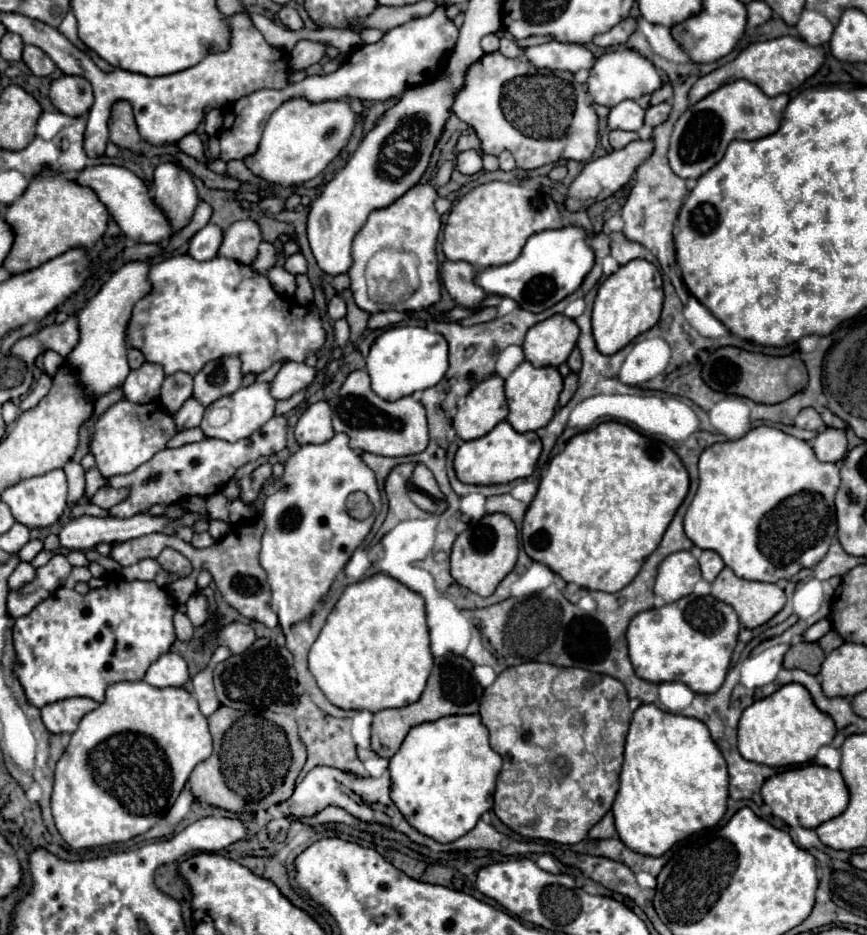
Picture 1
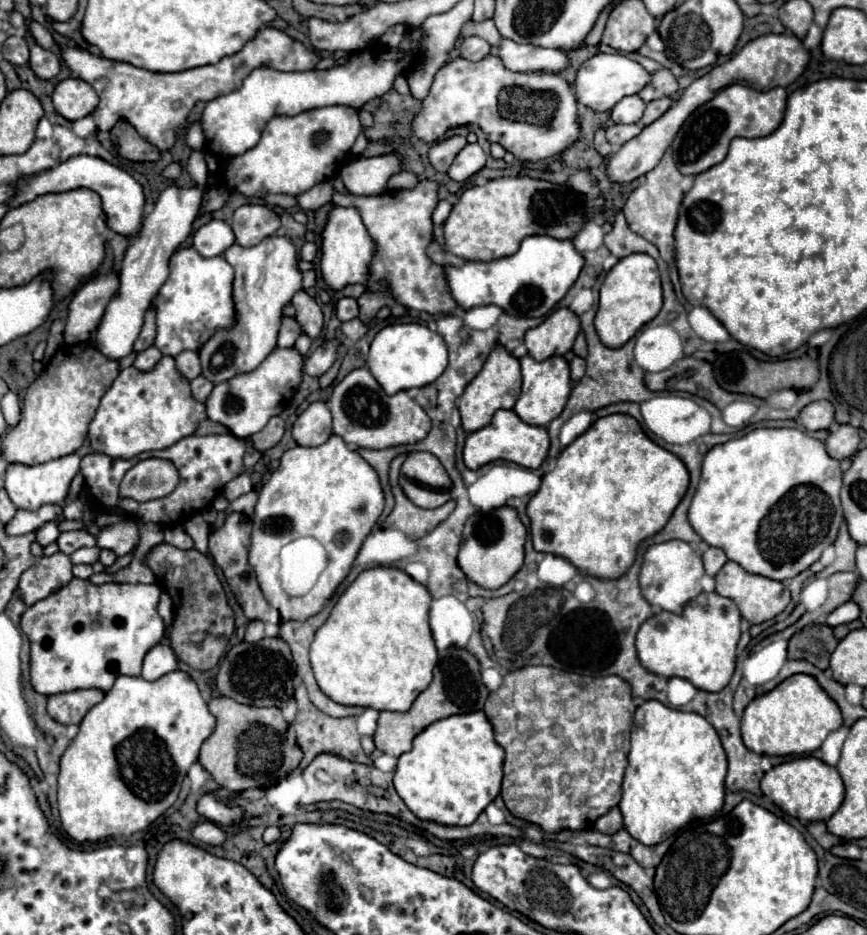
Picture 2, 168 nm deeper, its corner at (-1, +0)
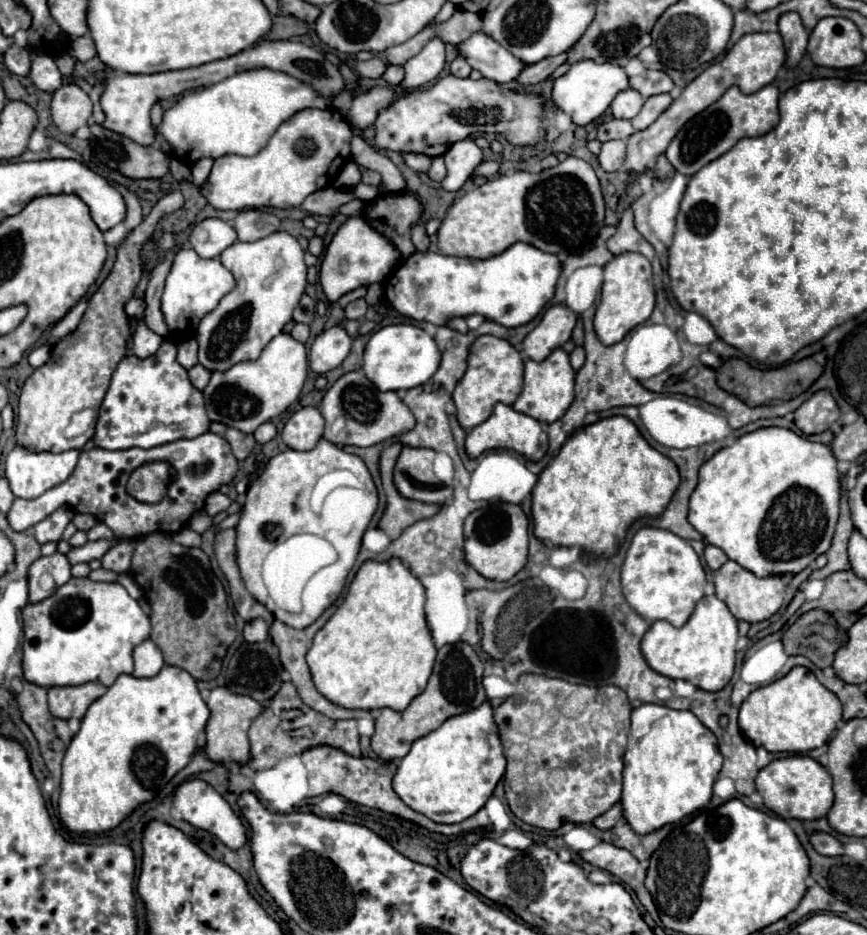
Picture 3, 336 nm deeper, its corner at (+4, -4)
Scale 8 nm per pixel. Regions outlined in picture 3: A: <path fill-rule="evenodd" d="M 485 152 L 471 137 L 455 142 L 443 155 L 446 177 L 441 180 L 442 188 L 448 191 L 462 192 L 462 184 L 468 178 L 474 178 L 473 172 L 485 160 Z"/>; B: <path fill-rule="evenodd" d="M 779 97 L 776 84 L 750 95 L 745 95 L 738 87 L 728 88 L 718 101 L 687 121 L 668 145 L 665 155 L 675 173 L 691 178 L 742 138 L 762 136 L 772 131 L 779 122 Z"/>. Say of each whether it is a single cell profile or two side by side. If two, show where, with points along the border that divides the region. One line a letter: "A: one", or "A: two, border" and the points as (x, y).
A: one
B: one

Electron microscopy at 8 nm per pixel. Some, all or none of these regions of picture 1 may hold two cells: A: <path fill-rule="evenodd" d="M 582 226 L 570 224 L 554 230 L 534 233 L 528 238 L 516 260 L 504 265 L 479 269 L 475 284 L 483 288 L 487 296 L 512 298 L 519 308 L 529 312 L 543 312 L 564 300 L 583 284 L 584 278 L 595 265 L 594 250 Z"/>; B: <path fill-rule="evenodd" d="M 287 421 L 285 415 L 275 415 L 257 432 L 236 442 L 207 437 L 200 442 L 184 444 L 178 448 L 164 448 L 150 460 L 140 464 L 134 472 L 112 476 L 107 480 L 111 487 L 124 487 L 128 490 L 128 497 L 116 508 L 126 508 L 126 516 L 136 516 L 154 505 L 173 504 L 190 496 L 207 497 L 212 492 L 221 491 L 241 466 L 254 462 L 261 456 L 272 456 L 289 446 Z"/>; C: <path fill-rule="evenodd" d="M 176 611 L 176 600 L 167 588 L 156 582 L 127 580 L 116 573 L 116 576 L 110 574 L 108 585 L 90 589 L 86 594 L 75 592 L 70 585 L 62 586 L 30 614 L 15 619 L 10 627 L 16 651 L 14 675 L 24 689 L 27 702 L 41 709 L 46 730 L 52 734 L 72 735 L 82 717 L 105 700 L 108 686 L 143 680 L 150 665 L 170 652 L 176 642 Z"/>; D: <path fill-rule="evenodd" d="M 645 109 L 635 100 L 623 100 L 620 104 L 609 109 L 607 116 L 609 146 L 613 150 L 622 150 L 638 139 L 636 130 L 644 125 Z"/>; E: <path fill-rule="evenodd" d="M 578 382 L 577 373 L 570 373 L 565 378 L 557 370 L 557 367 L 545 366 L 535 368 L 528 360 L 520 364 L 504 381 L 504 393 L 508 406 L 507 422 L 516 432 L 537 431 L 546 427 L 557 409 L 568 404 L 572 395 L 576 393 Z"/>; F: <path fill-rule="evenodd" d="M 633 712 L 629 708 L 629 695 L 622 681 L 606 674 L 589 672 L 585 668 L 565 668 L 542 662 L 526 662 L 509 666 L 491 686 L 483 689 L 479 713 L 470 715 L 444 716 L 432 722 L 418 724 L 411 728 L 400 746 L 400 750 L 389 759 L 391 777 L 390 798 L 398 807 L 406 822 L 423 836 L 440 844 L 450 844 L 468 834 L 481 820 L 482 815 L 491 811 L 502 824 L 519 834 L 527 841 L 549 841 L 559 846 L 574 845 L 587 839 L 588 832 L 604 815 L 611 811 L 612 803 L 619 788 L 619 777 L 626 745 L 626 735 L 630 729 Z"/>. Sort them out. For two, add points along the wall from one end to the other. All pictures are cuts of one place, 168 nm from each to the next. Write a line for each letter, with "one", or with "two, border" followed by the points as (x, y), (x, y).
A: one
B: one
C: two, border (99, 702), (89, 697), (66, 697), (46, 703), (40, 708)
D: two, border (608, 130), (621, 129), (635, 132)
E: two, border (563, 378), (562, 389), (556, 404), (557, 408)
F: two, border (479, 713), (481, 723), (488, 731), (489, 745), (502, 761), (494, 783), (493, 810)

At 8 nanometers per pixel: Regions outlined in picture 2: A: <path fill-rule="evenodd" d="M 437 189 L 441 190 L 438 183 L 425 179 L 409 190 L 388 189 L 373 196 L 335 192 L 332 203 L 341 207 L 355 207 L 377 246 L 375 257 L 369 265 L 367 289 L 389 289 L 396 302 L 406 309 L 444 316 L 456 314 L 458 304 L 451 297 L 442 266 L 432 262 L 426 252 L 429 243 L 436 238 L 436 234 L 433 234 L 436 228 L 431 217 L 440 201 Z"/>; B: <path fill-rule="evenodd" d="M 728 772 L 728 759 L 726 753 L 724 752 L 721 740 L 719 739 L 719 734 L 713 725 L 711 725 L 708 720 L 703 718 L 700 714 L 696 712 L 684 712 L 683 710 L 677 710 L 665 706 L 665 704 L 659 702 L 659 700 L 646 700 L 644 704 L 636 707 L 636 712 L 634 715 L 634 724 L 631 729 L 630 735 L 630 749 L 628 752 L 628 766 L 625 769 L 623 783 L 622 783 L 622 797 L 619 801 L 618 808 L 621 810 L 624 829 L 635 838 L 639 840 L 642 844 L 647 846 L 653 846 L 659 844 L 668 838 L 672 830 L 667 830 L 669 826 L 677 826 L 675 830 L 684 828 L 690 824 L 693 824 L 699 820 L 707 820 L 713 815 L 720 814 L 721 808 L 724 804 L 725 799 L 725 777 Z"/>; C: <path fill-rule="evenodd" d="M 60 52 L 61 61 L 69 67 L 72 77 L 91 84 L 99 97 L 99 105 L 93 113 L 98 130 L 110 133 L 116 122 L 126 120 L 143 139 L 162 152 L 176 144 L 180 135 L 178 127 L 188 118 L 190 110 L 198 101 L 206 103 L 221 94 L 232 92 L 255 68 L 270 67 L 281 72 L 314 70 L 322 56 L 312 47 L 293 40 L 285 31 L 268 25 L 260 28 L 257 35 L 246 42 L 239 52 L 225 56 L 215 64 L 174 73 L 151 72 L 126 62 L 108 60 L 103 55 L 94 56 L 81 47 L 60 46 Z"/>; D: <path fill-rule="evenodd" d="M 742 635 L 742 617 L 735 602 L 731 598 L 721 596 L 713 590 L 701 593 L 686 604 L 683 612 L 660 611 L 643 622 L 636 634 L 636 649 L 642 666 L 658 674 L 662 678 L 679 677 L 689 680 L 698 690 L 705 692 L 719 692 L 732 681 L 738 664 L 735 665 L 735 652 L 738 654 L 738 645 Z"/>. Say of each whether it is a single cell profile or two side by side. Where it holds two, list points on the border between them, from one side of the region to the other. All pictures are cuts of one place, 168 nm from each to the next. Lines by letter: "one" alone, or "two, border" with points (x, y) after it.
A: one
B: one
C: one
D: one

